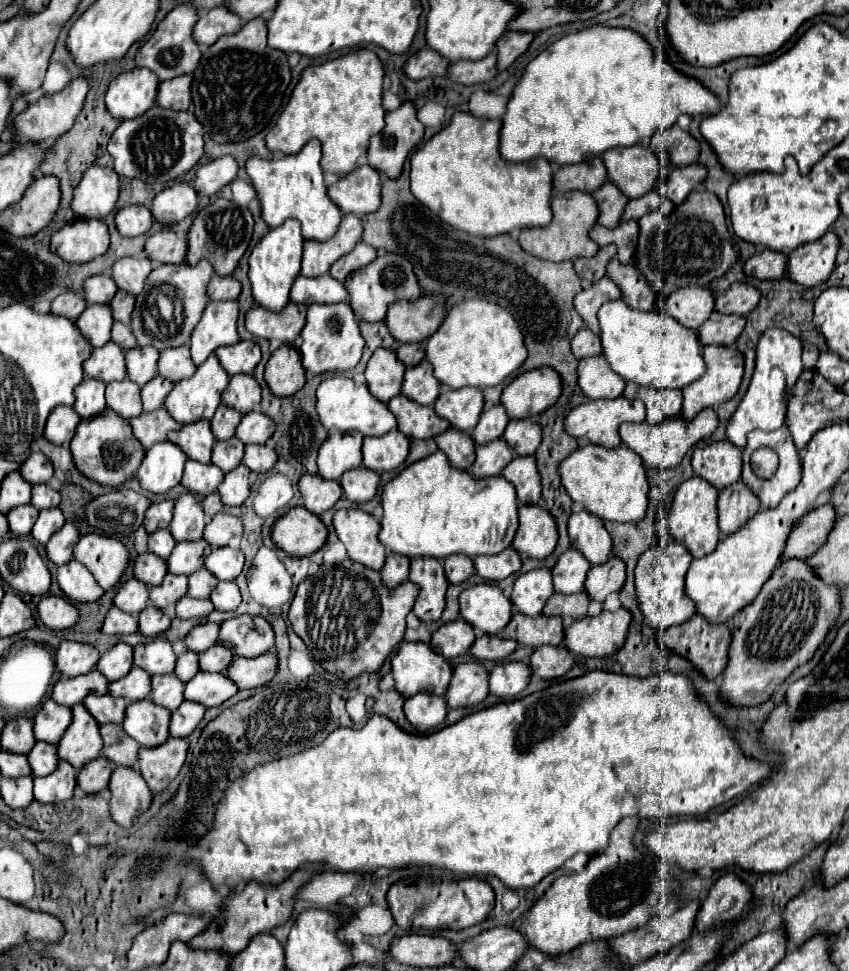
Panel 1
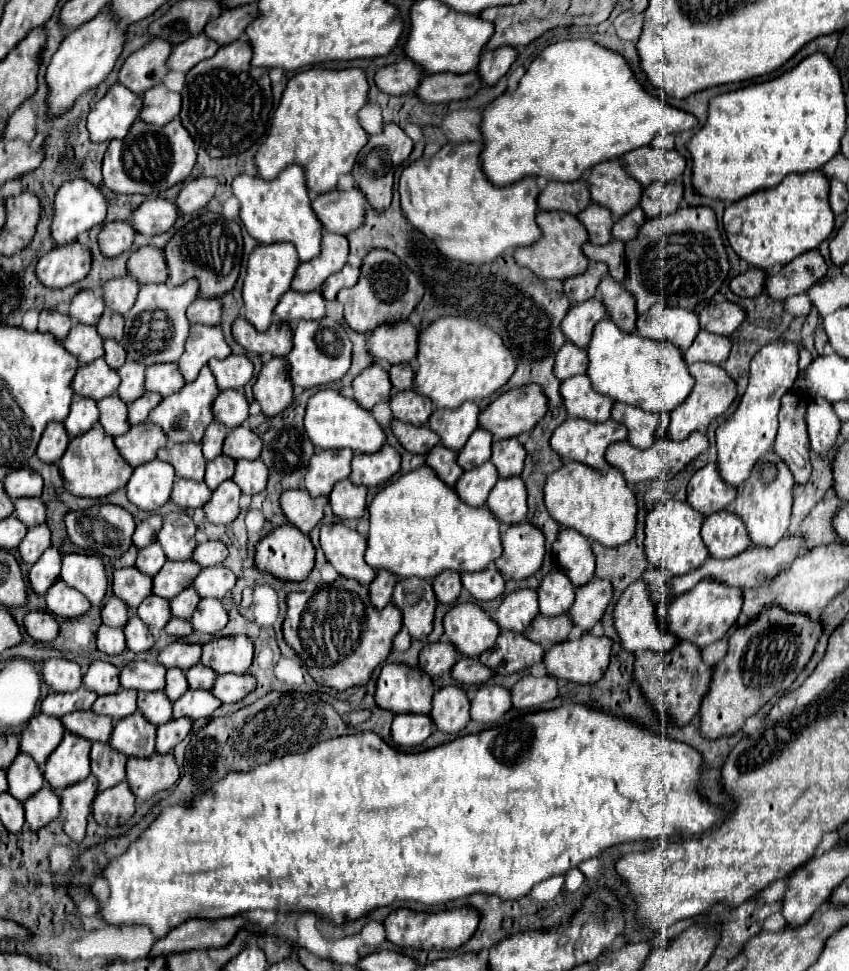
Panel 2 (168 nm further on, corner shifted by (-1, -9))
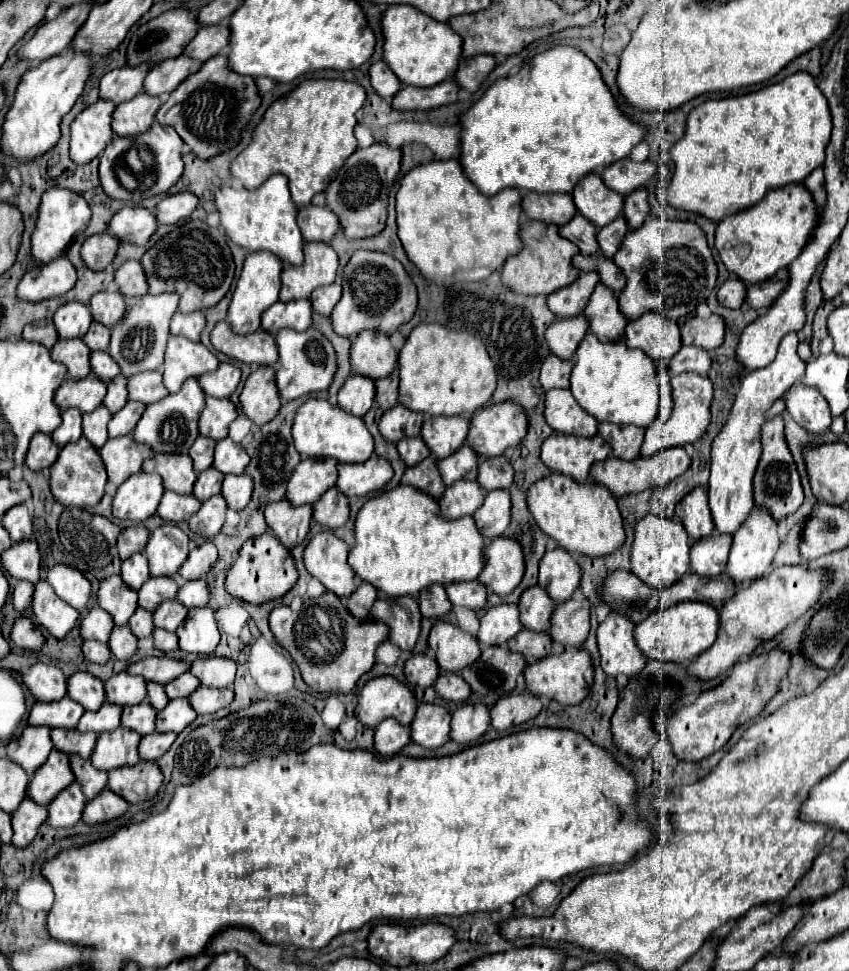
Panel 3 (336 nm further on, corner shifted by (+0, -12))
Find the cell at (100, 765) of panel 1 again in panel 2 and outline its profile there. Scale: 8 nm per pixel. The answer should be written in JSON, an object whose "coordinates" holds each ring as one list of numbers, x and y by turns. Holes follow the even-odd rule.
{"coordinates":[[88,775,84,781,64,789,62,797,62,811,64,811,64,833,80,843,86,831,86,817,92,811,92,801,96,797,96,777]]}

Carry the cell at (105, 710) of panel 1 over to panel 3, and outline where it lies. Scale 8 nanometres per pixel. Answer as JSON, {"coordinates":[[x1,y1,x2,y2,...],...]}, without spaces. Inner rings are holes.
{"coordinates":[[53,728,51,740,57,750,67,754,79,754,83,758,89,758,95,750,95,732,79,732,77,728,65,730,65,728]]}

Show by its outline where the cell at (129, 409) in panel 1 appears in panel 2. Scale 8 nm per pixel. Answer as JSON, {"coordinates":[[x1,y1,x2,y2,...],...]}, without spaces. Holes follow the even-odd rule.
{"coordinates":[[110,395,106,399,100,399,98,403,98,411,100,411,100,425,104,427,106,435,116,437,124,431,128,431,128,421,126,421,126,405,124,401,120,401,116,395]]}

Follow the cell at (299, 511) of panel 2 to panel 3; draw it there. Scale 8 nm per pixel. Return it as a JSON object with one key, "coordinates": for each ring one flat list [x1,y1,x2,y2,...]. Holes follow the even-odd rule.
{"coordinates":[[279,500,265,508,265,518,269,528,277,534,277,538,287,546,299,546,311,528,311,504,293,506,289,500]]}

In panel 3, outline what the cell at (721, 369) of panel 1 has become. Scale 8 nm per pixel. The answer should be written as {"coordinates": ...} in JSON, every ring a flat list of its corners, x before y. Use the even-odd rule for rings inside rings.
{"coordinates":[[685,372,685,374,673,376,671,386,673,386,673,398,675,398,675,408,671,412,671,418,667,422,651,422,647,426,641,456,651,456,651,454,671,448,671,446,691,444,705,434,705,430,711,422,709,406,713,400,713,384,711,384,711,380,707,380,707,376]]}

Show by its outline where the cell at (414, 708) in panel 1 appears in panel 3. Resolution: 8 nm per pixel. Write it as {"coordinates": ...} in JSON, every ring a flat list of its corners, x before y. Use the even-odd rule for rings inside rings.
{"coordinates":[[383,720,375,728,375,750,381,756,395,756,411,742,411,730,397,720]]}

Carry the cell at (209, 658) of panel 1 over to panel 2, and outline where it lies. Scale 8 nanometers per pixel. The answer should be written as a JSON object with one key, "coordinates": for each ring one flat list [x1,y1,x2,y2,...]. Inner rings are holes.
{"coordinates":[[194,665,186,671,186,681,190,689,212,689,212,681,216,681,216,675,212,669,204,669,204,665]]}

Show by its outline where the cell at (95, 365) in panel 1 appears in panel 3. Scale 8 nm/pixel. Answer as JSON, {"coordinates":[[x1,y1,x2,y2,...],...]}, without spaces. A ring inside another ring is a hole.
{"coordinates":[[89,374,83,380,65,380,55,392,55,402,61,410,79,408,81,412,91,412,99,404,103,404,103,396,107,394,107,384,97,376]]}

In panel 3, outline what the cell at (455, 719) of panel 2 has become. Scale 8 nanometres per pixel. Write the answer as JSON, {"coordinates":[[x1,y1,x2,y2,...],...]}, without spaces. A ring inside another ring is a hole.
{"coordinates":[[419,704,411,722,413,742,425,748,439,748,451,738,451,712,441,704]]}

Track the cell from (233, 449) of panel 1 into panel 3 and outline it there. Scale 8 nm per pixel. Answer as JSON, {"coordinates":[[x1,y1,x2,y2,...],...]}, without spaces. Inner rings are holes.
{"coordinates":[[207,468,199,474,197,482,195,482,195,488,193,488,193,496,197,496,201,502,209,500,211,496,219,494,221,492,221,484,223,484,223,472,219,472,217,468]]}

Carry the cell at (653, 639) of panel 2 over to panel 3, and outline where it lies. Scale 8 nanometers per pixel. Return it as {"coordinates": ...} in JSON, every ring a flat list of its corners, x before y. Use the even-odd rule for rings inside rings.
{"coordinates":[[609,612,609,616,599,624,597,630,597,644,601,652,601,666,607,676,635,676,639,674,647,658,643,652,639,652,639,646,633,638,635,626,625,616,615,616,615,612]]}

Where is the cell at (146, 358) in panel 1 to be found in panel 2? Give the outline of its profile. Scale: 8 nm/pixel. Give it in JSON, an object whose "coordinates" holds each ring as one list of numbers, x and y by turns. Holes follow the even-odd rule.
{"coordinates":[[126,361,120,369,120,387,118,387,118,397,128,405,132,401,136,401,136,397,140,397,144,393,144,365,134,363,134,361]]}

